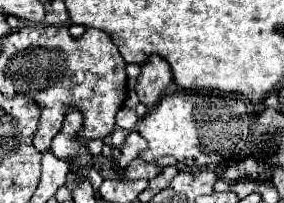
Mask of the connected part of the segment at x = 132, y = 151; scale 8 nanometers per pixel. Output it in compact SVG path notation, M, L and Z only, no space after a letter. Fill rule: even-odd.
M131 131L121 147L121 159L119 159L119 165L121 167L127 167L133 159L139 157L139 153L147 149L147 141L137 133L137 131Z

